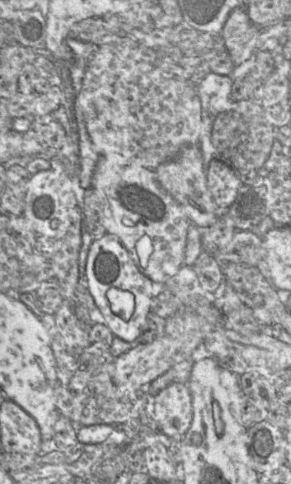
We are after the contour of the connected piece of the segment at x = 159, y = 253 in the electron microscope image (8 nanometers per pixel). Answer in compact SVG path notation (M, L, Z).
M70 36L65 42L74 54L73 62L68 65L70 80L75 96L78 95L89 137L100 156L91 187L100 199L102 225L106 233L115 236L127 248L141 273L152 282L161 283L187 309L200 316L209 316L212 308L217 308L221 313L220 325L226 329L241 335L261 333L252 309L240 299L231 286L225 285L219 303L201 286L192 266L184 265L191 222L177 201L159 184L155 173L159 165L175 159L185 147L199 145L202 112L196 83L192 80L181 80L152 62L138 61L122 55L119 51L114 51L113 46L97 47Z

